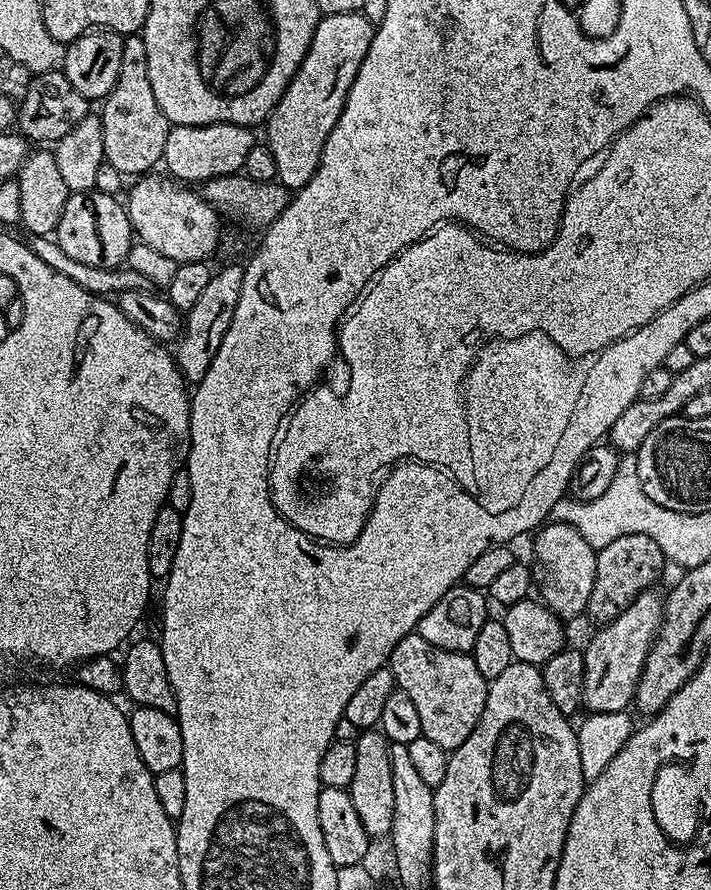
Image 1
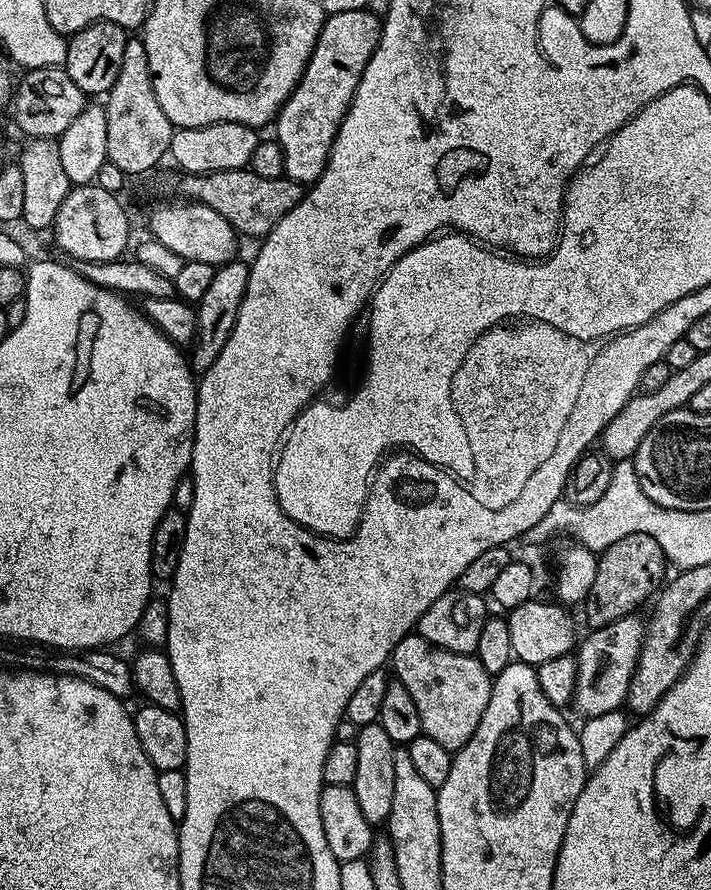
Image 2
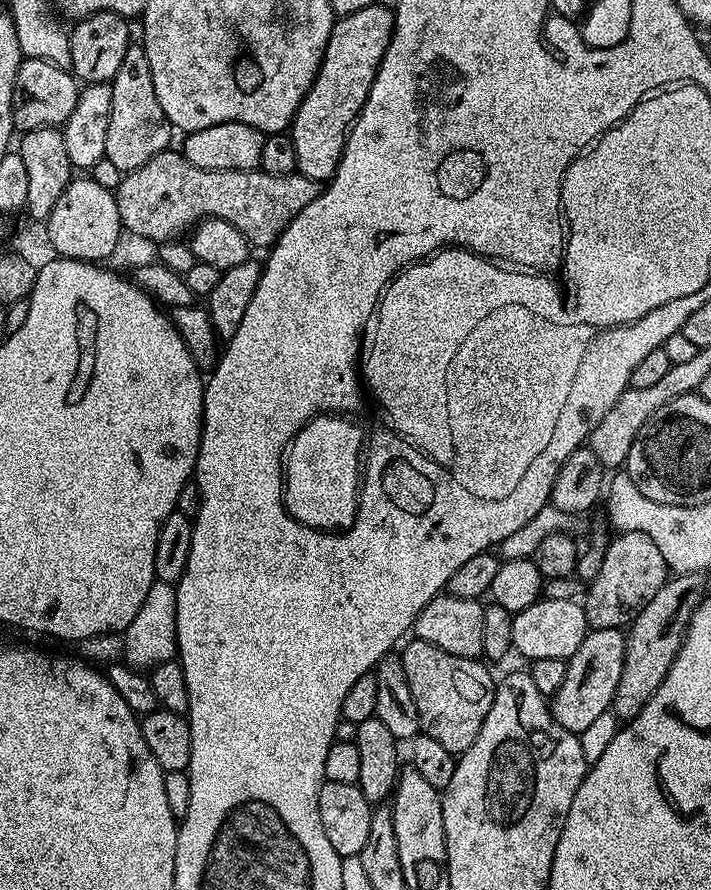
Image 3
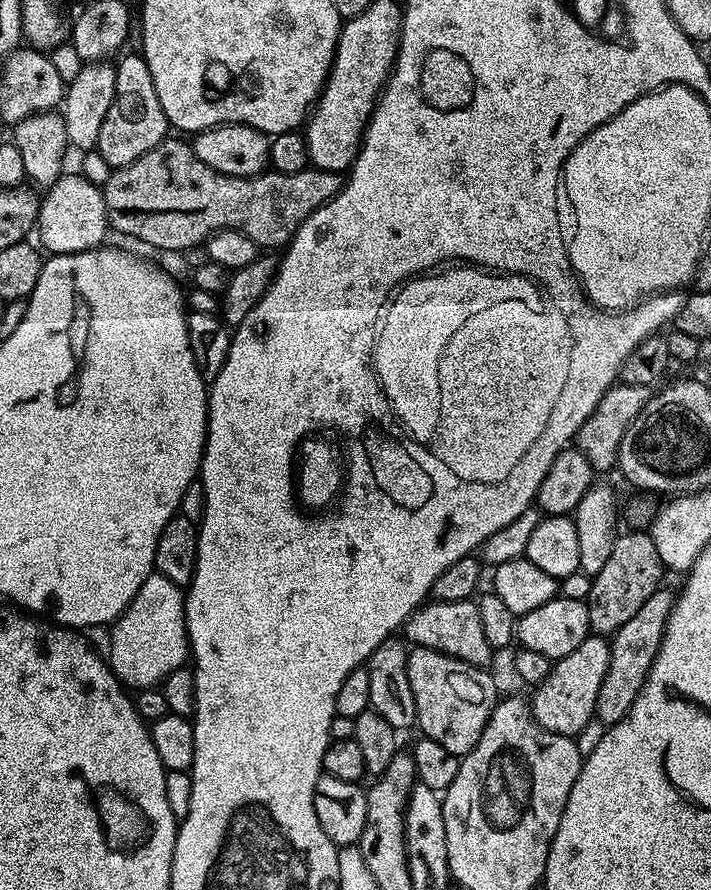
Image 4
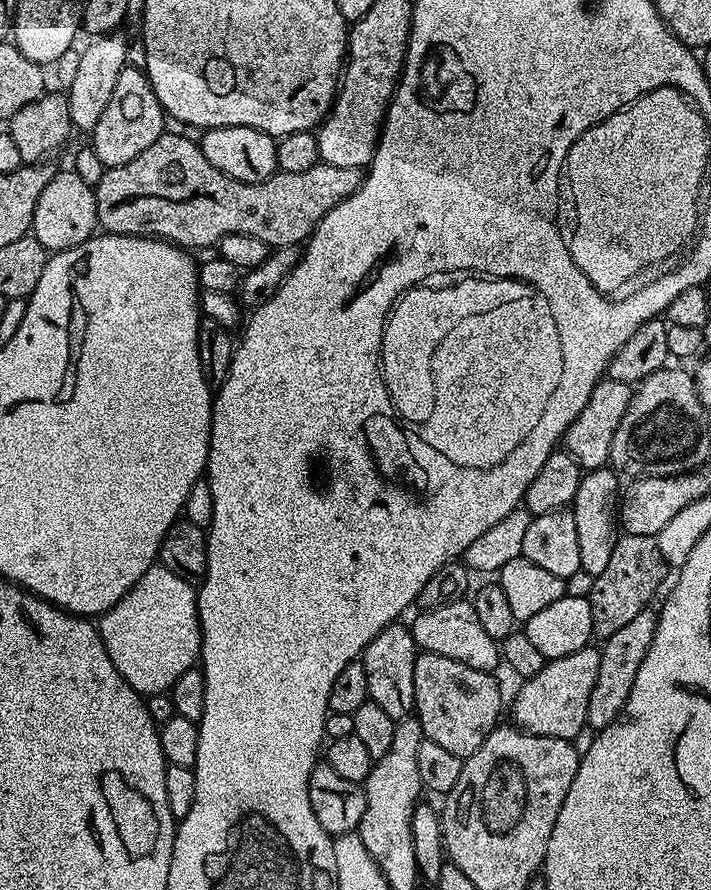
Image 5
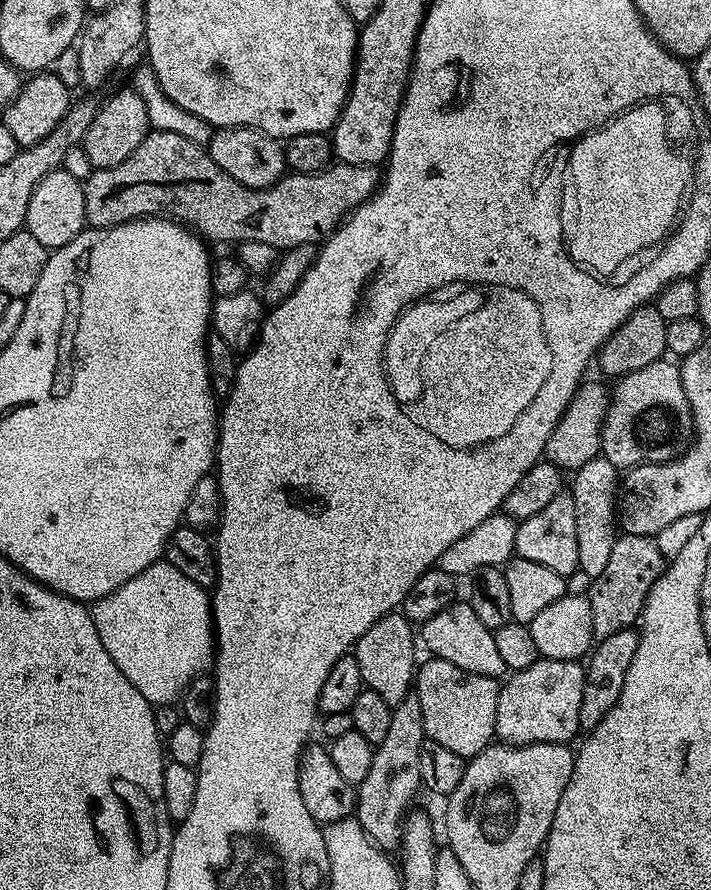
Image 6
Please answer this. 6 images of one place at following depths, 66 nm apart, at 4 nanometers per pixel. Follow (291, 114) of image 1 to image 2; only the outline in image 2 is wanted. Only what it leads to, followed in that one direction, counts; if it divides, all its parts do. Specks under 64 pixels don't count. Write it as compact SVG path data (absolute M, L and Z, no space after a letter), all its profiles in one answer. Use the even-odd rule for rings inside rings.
M346 10L346 14L334 14L325 19L318 42L312 51L310 62L298 82L298 86L290 94L290 98L280 108L280 115L274 121L274 138L282 146L284 155L284 176L301 186L311 186L326 170L328 156L332 153L332 143L340 129L340 123L356 97L358 82L366 70L366 62L374 54L380 41L382 31L381 17L376 13L362 10Z

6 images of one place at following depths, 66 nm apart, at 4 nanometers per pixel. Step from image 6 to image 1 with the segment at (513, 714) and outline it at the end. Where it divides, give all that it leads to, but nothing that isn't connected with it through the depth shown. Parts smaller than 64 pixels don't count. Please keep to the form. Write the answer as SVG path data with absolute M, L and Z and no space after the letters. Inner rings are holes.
M655 591L643 592L624 613L614 622L603 625L592 636L584 653L584 703L583 707L589 713L593 712L622 712L635 701L638 678L644 669L648 651L656 641L656 632L660 629L660 621L664 618L664 600L655 596Z

